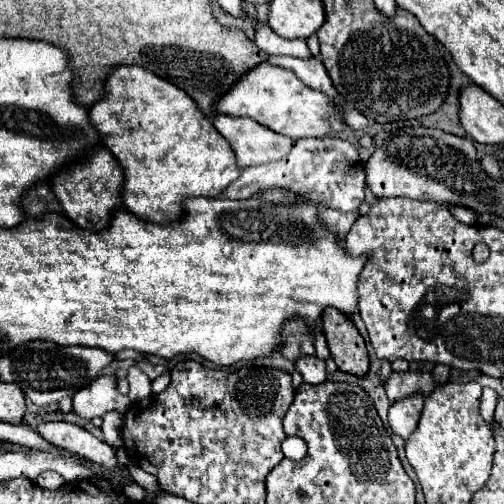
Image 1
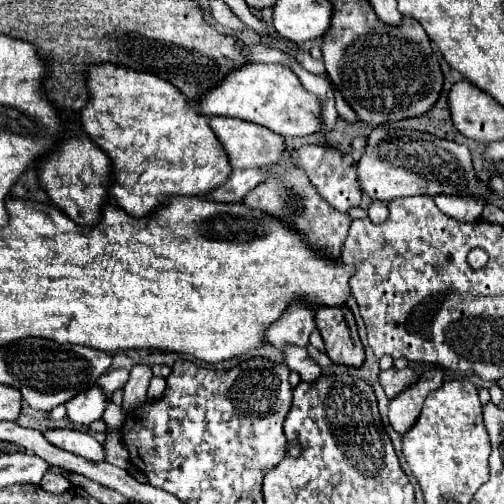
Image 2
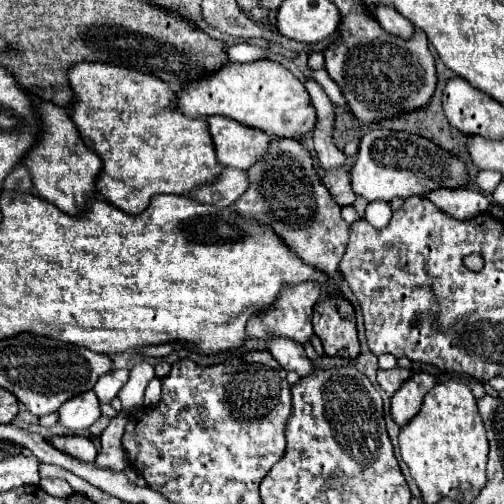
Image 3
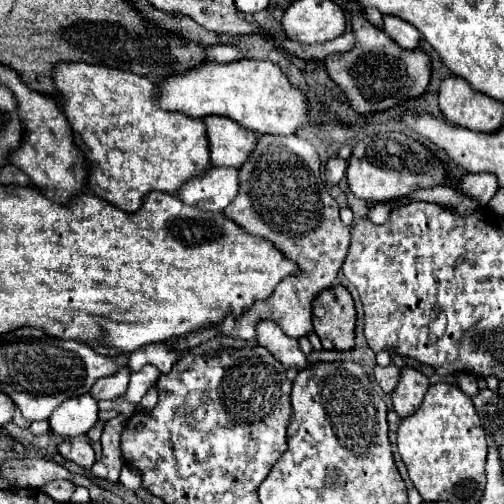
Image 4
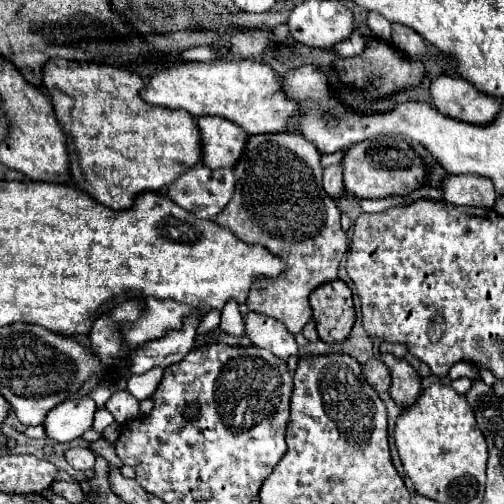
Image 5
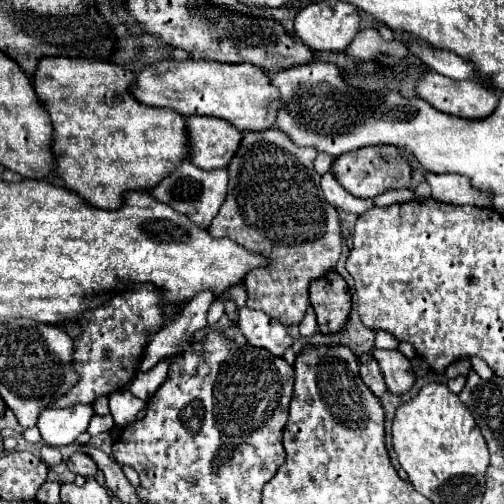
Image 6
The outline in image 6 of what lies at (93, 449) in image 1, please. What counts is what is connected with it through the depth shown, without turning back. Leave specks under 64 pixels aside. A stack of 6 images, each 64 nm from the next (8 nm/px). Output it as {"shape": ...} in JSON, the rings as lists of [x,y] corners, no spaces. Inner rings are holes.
{"shape":[[[74,452],[74,454],[70,456],[68,468],[70,468],[70,472],[80,474],[80,476],[84,476],[84,478],[94,478],[96,472],[98,472],[94,460],[92,460],[90,456],[82,454],[82,452]]]}

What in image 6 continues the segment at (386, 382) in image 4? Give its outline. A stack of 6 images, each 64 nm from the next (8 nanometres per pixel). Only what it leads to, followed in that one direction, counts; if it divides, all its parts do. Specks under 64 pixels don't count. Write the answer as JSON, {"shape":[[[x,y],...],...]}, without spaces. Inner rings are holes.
{"shape":[[[370,354],[360,356],[358,362],[360,362],[360,378],[364,380],[364,384],[372,390],[376,398],[382,398],[382,394],[386,392],[386,382],[378,368],[378,362]]]}

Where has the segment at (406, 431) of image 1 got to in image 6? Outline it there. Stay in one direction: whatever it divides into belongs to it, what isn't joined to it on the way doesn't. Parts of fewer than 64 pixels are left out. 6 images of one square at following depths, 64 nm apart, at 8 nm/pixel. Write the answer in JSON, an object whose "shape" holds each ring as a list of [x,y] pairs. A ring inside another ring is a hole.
{"shape":[[[372,348],[372,356],[380,364],[380,370],[384,374],[384,380],[390,392],[404,394],[412,388],[416,376],[410,366],[410,360],[400,350]]]}

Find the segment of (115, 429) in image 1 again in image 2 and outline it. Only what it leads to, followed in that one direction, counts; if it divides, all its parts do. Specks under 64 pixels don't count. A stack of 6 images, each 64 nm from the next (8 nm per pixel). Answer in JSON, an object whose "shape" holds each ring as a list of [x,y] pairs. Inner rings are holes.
{"shape":[[[108,402],[102,418],[104,418],[104,422],[108,424],[108,430],[114,430],[114,428],[120,428],[120,426],[122,426],[122,422],[124,422],[124,412],[122,412],[120,406]]]}

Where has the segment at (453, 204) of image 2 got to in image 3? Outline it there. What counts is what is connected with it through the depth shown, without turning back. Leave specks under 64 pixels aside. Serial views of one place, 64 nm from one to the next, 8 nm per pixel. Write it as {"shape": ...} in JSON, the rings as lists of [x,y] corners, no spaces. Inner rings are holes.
{"shape":[[[438,188],[424,196],[454,218],[474,218],[474,214],[486,212],[490,206],[488,198],[472,188]]]}

